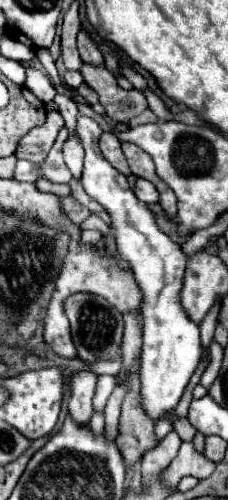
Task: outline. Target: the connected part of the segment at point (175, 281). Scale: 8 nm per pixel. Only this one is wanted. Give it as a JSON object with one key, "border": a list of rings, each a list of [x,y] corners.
{"border":[[[79,115],[75,135],[85,149],[85,165],[81,183],[89,197],[93,197],[111,217],[111,233],[117,241],[119,257],[129,265],[135,275],[135,283],[143,295],[141,313],[145,319],[143,329],[143,353],[141,353],[141,395],[147,415],[157,421],[165,411],[175,409],[185,391],[191,375],[201,359],[199,327],[187,315],[181,305],[181,289],[185,277],[185,255],[167,233],[163,233],[155,221],[155,215],[147,205],[141,205],[131,191],[127,177],[117,173],[99,151],[101,127],[91,117]]]}

